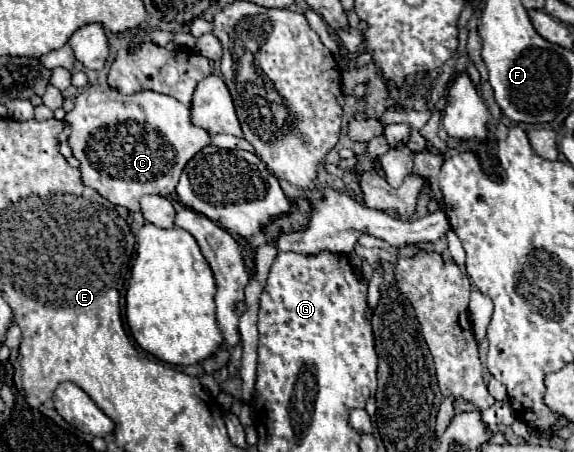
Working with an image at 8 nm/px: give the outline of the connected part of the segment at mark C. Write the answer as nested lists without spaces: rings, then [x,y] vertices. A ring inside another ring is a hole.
[[[87,86],[75,98],[75,106],[65,114],[63,124],[71,126],[67,142],[73,150],[73,156],[81,162],[79,172],[83,184],[99,192],[113,206],[123,206],[129,212],[139,210],[139,200],[145,194],[171,196],[185,164],[209,144],[209,134],[189,122],[189,106],[151,90],[137,92],[135,96],[123,96],[109,86]],[[131,122],[143,124],[145,128],[131,128]]]

